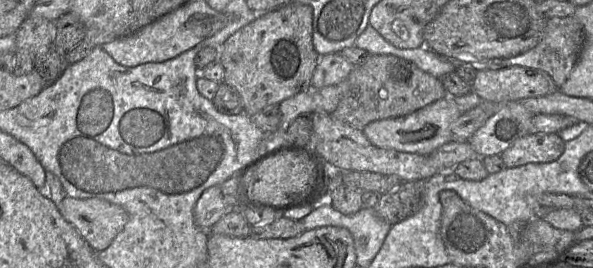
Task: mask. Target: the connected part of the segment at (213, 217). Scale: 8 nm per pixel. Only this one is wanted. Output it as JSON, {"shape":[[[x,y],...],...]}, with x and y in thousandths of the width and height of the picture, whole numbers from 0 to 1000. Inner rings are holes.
{"shape":[[[371,690],[347,705],[327,772],[331,840],[351,866],[383,791]]]}

